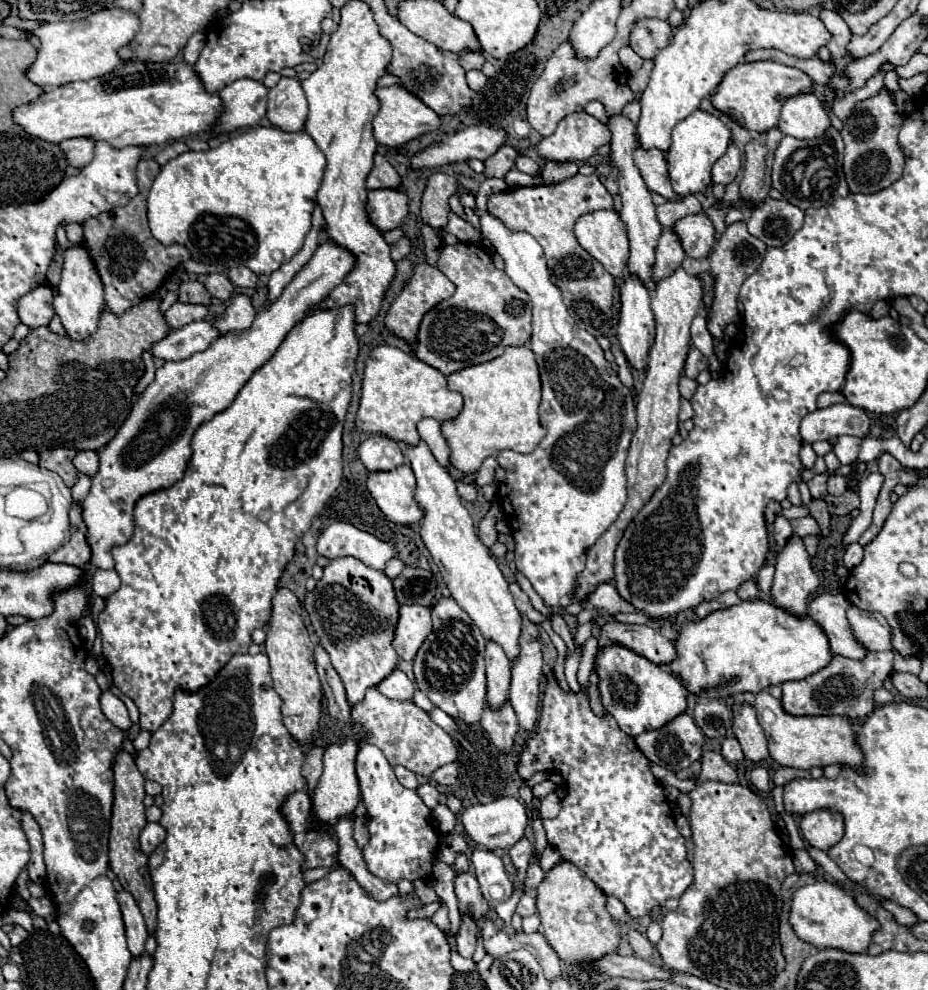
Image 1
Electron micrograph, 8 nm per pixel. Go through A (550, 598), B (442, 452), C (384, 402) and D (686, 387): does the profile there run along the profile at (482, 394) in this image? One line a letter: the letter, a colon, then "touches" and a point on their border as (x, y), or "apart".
A: touches (537, 410)
B: touches (446, 442)
C: touches (461, 397)
D: apart

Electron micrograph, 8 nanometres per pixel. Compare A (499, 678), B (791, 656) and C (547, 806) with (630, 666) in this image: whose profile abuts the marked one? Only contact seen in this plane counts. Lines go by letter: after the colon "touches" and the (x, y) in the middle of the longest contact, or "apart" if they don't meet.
A: apart
B: touches (677, 678)
C: apart

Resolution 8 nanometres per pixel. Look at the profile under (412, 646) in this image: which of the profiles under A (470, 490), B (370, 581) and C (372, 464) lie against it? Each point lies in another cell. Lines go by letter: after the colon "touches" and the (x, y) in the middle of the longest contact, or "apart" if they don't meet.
A: apart
B: touches (393, 633)
C: apart

